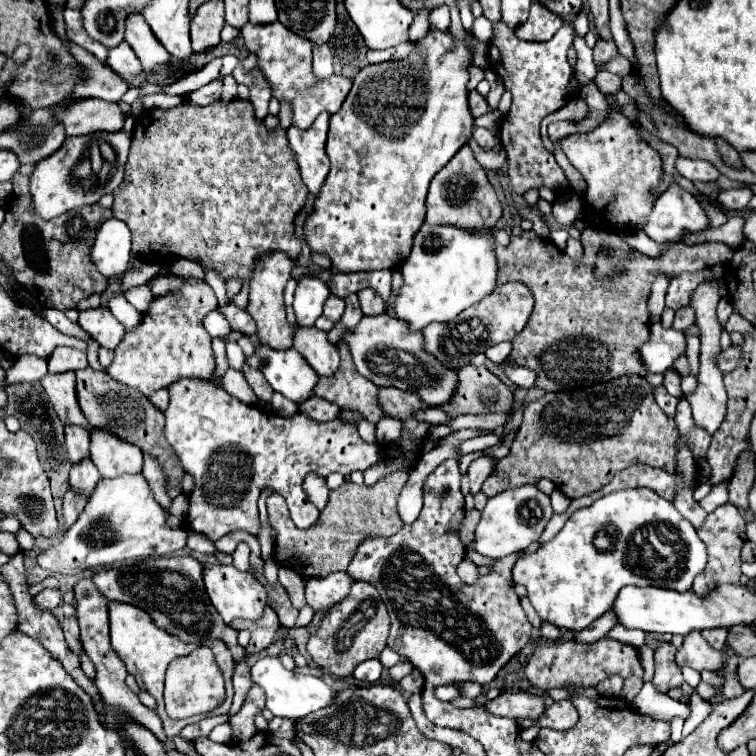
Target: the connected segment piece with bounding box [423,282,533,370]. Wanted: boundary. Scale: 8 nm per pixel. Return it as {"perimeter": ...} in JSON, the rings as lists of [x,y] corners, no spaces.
{"perimeter":[[[507,282],[497,286],[491,296],[483,298],[479,304],[473,304],[471,308],[463,310],[455,320],[447,324],[429,324],[423,334],[425,334],[425,348],[437,356],[441,364],[447,364],[449,368],[459,370],[465,366],[475,354],[485,352],[489,346],[513,340],[523,326],[527,324],[529,316],[533,310],[533,292],[527,284],[521,282]]]}

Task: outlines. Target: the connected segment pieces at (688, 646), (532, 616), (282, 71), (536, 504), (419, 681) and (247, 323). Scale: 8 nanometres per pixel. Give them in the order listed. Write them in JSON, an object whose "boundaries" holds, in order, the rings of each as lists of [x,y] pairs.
{"boundaries":[[[[689,632],[675,654],[679,668],[691,666],[693,670],[719,670],[723,666],[721,654],[707,644],[701,632]]],[[[525,596],[525,598],[521,598],[521,606],[523,606],[523,610],[525,610],[525,614],[527,614],[529,622],[533,624],[533,628],[541,628],[543,620],[537,616],[537,612],[533,610],[533,606],[531,606],[531,602],[529,602],[529,598],[527,598],[527,596]]],[[[247,22],[241,28],[241,36],[245,40],[245,46],[249,52],[255,52],[259,56],[257,66],[265,72],[273,86],[273,96],[277,100],[289,100],[293,102],[293,124],[299,128],[309,128],[313,120],[323,112],[337,112],[351,90],[351,80],[345,76],[331,76],[327,80],[315,80],[311,72],[311,42],[303,40],[301,36],[295,36],[291,30],[287,30],[283,24],[251,24]]],[[[523,484],[519,488],[499,492],[497,496],[487,500],[487,504],[481,512],[481,522],[477,524],[477,530],[475,530],[477,552],[499,560],[503,556],[525,550],[529,544],[539,540],[539,536],[551,516],[553,516],[553,508],[551,508],[549,496],[543,494],[533,484]]],[[[414,668],[411,674],[407,674],[401,682],[399,682],[399,686],[403,688],[403,690],[407,690],[407,692],[421,692],[421,688],[423,688],[423,676],[421,676],[419,670]]],[[[229,304],[225,308],[219,308],[219,312],[227,318],[231,330],[237,330],[241,334],[257,334],[255,322],[243,308],[239,308],[235,304]]]]}

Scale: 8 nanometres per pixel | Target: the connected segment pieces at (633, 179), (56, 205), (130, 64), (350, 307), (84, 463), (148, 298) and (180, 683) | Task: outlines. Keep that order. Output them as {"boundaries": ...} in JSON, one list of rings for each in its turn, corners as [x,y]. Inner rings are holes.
{"boundaries":[[[[609,104],[607,120],[601,120],[591,132],[565,136],[557,144],[587,182],[587,190],[581,196],[585,202],[583,216],[593,228],[605,228],[611,232],[643,228],[659,198],[655,188],[663,176],[663,162],[659,152],[641,140],[639,130],[625,114]]],[[[125,130],[95,132],[95,134],[87,134],[87,136],[67,138],[63,142],[63,146],[57,152],[53,152],[53,156],[47,156],[37,164],[37,168],[31,176],[29,186],[31,186],[31,196],[35,202],[35,212],[41,218],[51,220],[77,206],[99,202],[99,198],[103,194],[113,192],[123,182],[129,148],[131,148],[131,134],[127,134]],[[85,160],[91,162],[91,174],[81,180],[75,180],[75,176],[73,176],[75,168]]],[[[121,42],[121,44],[117,44],[115,48],[109,50],[107,64],[109,64],[117,74],[125,76],[129,86],[141,86],[141,84],[139,84],[139,78],[135,78],[135,76],[141,74],[141,64],[139,64],[139,58],[135,56],[135,52],[129,48],[127,42]]],[[[349,294],[349,296],[345,298],[345,302],[347,302],[347,308],[345,308],[345,314],[343,314],[343,318],[341,318],[341,324],[351,330],[351,328],[355,328],[355,326],[361,322],[363,312],[361,312],[361,308],[359,308],[357,294]]],[[[85,456],[83,460],[79,460],[71,466],[69,484],[75,492],[89,496],[99,480],[101,480],[101,476],[99,476],[99,472],[97,472],[97,468],[89,456]]],[[[147,286],[131,288],[131,290],[123,292],[123,296],[125,296],[125,298],[127,298],[127,302],[129,302],[129,304],[133,304],[141,314],[143,314],[143,312],[147,312],[149,304],[153,302],[153,294],[151,294],[151,290],[149,290]]],[[[185,658],[173,660],[169,664],[165,680],[165,706],[171,718],[189,718],[195,714],[211,712],[211,708],[217,708],[223,700],[225,688],[221,672],[215,672],[213,676],[201,676],[201,672],[195,672],[195,662],[185,662]]]]}

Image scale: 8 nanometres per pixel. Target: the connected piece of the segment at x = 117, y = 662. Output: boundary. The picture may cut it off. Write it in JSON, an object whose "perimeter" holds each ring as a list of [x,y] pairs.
{"perimeter":[[[83,578],[75,584],[73,588],[75,592],[75,600],[77,600],[77,620],[79,620],[79,628],[81,628],[81,642],[83,642],[83,648],[87,652],[87,656],[91,658],[91,662],[95,664],[97,668],[97,678],[95,678],[95,684],[99,688],[99,694],[103,696],[103,702],[107,702],[107,708],[111,710],[119,710],[121,716],[125,720],[131,720],[135,724],[141,724],[145,726],[147,730],[151,730],[165,746],[171,744],[171,740],[167,738],[167,734],[163,732],[163,724],[161,724],[161,718],[155,710],[147,708],[145,704],[141,704],[139,696],[133,694],[129,690],[129,686],[125,684],[125,676],[127,676],[127,668],[123,664],[123,660],[119,658],[119,654],[111,648],[111,640],[109,640],[109,616],[107,616],[107,600],[101,596],[101,592],[91,586],[91,580],[89,578]]]}

